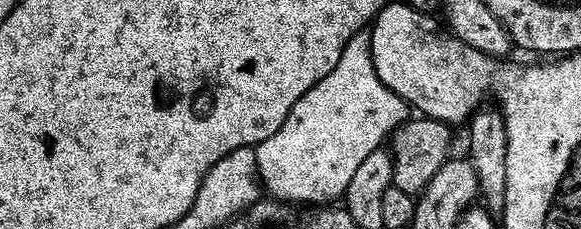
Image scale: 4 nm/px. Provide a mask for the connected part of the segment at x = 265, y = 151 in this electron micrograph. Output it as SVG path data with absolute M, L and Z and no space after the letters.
M366 31L353 34L349 42L343 44L341 59L337 66L310 88L289 110L281 130L277 134L269 134L265 142L254 145L257 158L257 170L262 187L267 188L272 197L280 202L295 204L313 204L323 206L334 196L342 197L349 186L349 180L357 171L357 166L390 137L391 133L408 119L409 106L397 93L389 90L377 78L377 70L371 57L371 38Z

